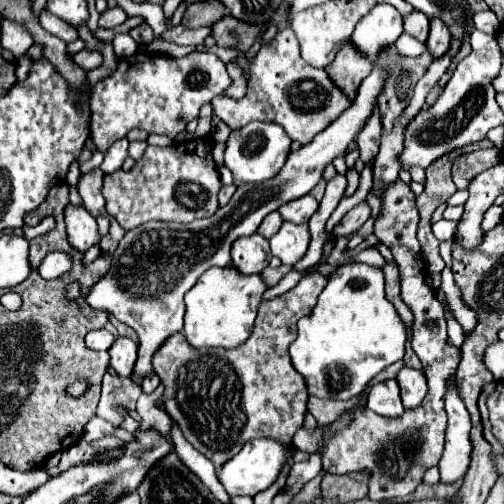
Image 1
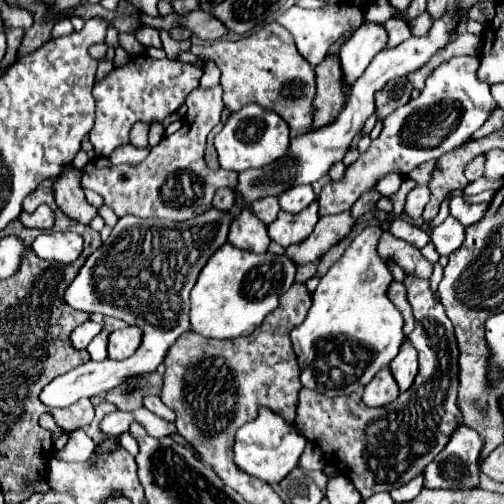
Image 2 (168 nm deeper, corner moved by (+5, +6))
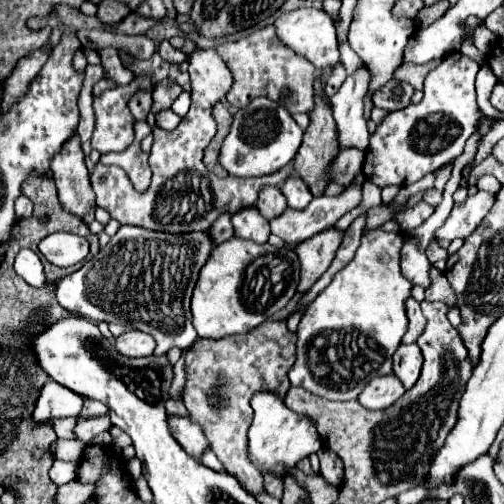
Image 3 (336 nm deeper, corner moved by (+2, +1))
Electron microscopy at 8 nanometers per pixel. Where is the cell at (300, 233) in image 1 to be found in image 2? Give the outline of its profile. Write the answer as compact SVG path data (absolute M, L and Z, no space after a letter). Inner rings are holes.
M314 201L310 207L306 207L296 215L280 211L278 219L268 225L268 235L272 241L276 241L286 249L290 245L306 241L314 231L316 223L318 223L318 203Z

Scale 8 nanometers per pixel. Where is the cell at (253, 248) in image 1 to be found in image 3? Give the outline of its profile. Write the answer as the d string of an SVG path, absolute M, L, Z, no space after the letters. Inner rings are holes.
M255 206L243 208L237 214L233 214L233 228L235 236L249 238L253 242L267 242L269 238L269 220L259 214Z

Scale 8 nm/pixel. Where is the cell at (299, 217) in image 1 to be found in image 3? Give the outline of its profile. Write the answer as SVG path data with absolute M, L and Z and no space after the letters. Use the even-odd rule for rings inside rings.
M289 176L285 180L285 184L281 186L281 192L287 198L287 204L297 210L305 208L313 200L313 196L309 194L309 188L305 186L305 182L299 176Z

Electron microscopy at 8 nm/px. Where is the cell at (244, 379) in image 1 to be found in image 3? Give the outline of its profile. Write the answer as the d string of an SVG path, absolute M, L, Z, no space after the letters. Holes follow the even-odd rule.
M267 320L259 328L239 334L239 336L227 336L221 340L197 340L193 348L187 352L187 384L183 390L183 402L185 408L191 414L191 420L201 424L205 430L205 436L211 442L211 450L217 454L217 458L223 462L229 474L233 474L249 492L259 492L263 490L263 476L261 472L253 466L247 454L247 430L253 420L253 408L251 408L251 396L257 390L273 390L285 398L289 390L289 378L287 370L295 362L295 342L297 334L289 332L285 326L285 320Z

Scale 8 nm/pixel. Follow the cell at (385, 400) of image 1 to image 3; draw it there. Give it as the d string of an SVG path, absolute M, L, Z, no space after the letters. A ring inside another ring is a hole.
M395 374L379 376L379 378L373 378L363 388L363 392L359 394L359 402L369 410L383 410L391 406L393 402L397 402L403 396L403 392L405 388L401 380L395 378Z

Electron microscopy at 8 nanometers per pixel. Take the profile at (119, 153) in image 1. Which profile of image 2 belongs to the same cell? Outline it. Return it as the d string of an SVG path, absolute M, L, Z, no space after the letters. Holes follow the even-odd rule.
M126 143L114 149L114 153L110 155L110 163L112 165L120 165L120 163L138 163L148 155L148 149L136 149L134 145Z

